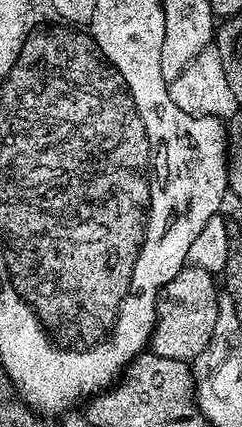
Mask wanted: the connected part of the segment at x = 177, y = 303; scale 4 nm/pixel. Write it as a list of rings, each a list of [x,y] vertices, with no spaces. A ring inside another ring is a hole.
[[[185,265],[162,288],[158,297],[157,320],[153,324],[151,339],[152,352],[186,363],[198,358],[213,338],[219,302],[219,282],[215,275],[198,266]]]

